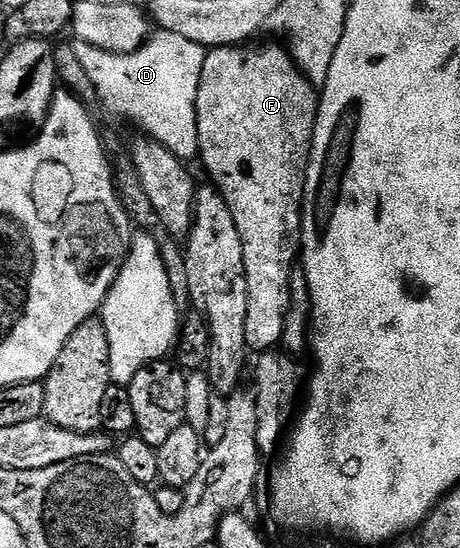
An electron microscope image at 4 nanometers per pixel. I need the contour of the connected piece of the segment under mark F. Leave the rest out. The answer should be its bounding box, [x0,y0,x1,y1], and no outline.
[195,41,319,352]

